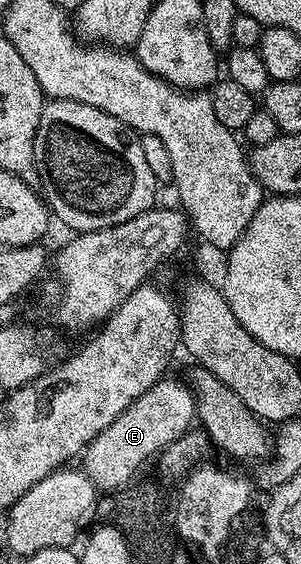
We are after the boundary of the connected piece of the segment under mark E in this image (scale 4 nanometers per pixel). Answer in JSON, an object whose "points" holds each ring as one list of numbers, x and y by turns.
{"points":[[171,377,160,378,153,388,149,388,149,392,137,396,137,400,133,400,133,404,129,404,129,408,125,408,125,412,121,412,121,416,117,416,109,428,105,428,105,432,87,445,81,466,100,491,110,492,126,487,134,479,131,477,142,468,143,462,151,457,154,459,192,429,197,418,195,395,186,381,178,382]]}

